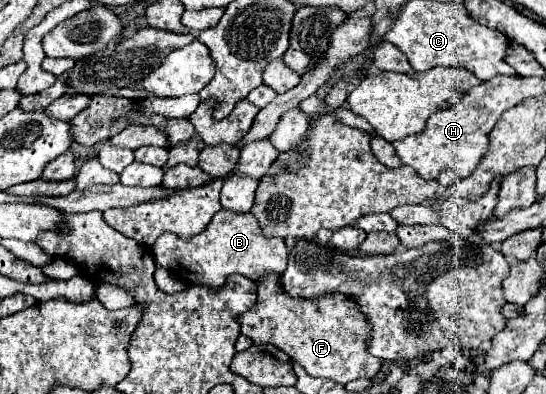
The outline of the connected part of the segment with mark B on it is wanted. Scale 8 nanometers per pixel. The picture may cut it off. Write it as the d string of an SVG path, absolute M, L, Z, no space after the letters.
M220 210L210 220L204 232L188 240L176 234L162 234L150 250L158 266L164 266L174 276L184 278L186 284L202 286L222 286L230 274L242 274L254 282L260 282L268 274L284 272L284 266L288 262L288 250L284 240L266 238L250 212L232 214L230 210Z

